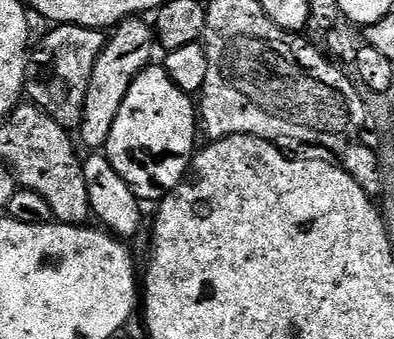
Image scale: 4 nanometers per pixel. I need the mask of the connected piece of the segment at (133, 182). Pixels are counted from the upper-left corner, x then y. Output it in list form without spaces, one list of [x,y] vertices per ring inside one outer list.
[[[155,67],[144,68],[143,73],[129,86],[129,94],[125,94],[125,102],[121,102],[115,108],[113,130],[105,145],[107,161],[113,166],[113,170],[117,170],[117,174],[121,174],[121,178],[125,178],[125,182],[143,202],[148,202],[147,200],[158,202],[168,196],[188,175],[197,151],[196,101],[175,85],[166,67]]]

